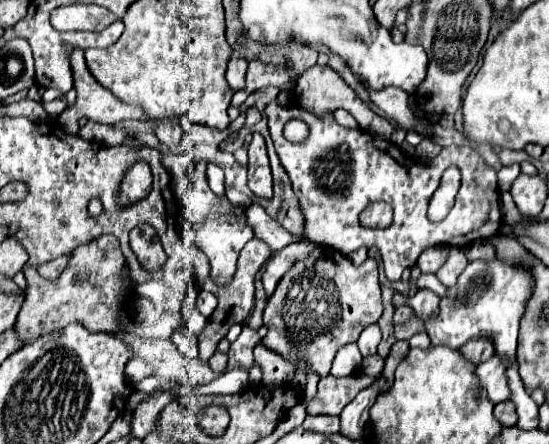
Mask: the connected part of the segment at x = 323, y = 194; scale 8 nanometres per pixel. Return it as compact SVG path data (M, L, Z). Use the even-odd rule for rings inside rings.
M273 100L267 104L265 114L275 152L301 202L305 236L311 242L331 248L335 248L337 240L335 250L343 254L351 254L361 246L379 248L385 274L391 282L401 280L403 270L415 266L419 254L429 246L467 248L475 240L495 236L501 228L497 172L491 166L485 170L485 160L471 146L447 146L429 164L419 164L407 158L393 142L387 142L387 148L381 150L375 144L375 136L339 126L331 112L321 118L301 108L299 102L279 104ZM293 118L299 118L309 126L309 136L299 144L283 138L283 126ZM449 166L457 166L461 170L461 188L447 218L431 222L427 218L429 200ZM461 196L465 196L465 200L461 200ZM379 200L393 206L393 224L385 230L363 228L359 224L359 214L367 204Z

